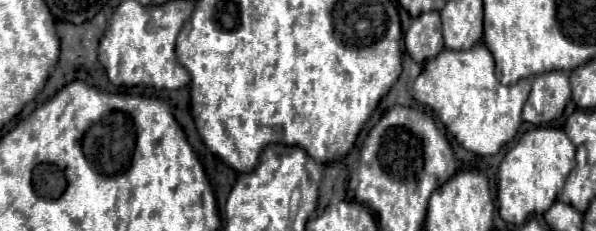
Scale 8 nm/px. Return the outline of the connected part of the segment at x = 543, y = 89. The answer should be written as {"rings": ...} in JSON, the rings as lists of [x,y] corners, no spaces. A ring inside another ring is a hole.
{"rings":[[[538,74],[532,82],[532,92],[524,104],[522,118],[532,124],[544,124],[562,116],[570,100],[569,74]]]}

